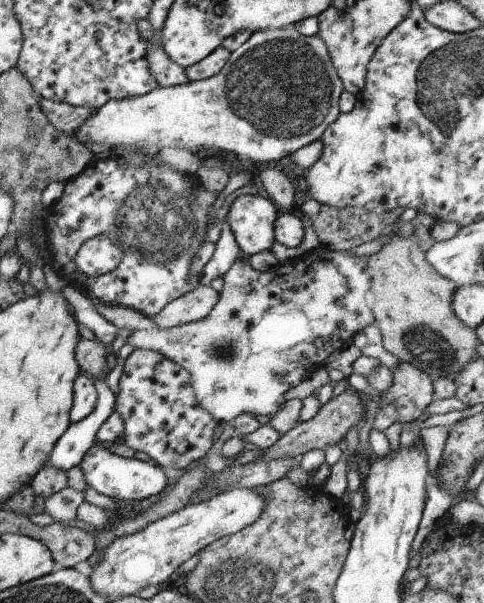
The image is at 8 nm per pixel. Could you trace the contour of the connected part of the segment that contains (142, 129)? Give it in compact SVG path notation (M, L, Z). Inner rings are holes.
M291 25L280 29L265 29L251 33L250 38L230 54L227 64L215 76L206 78L205 80L189 81L187 84L174 87L159 86L151 92L135 96L135 98L111 99L108 103L101 105L91 116L85 118L82 126L79 125L77 131L82 131L85 134L85 142L83 144L89 150L101 156L112 148L117 147L134 147L145 152L151 146L159 149L165 147L172 150L183 149L191 152L214 148L223 152L230 152L235 157L248 159L257 164L275 162L278 165L284 165L294 152L297 152L305 145L321 139L326 128L337 120L337 117L341 114L339 112L339 96L341 96L343 91L342 80L335 70L325 41L318 34L310 37L302 35L298 30L295 30L294 25Z

